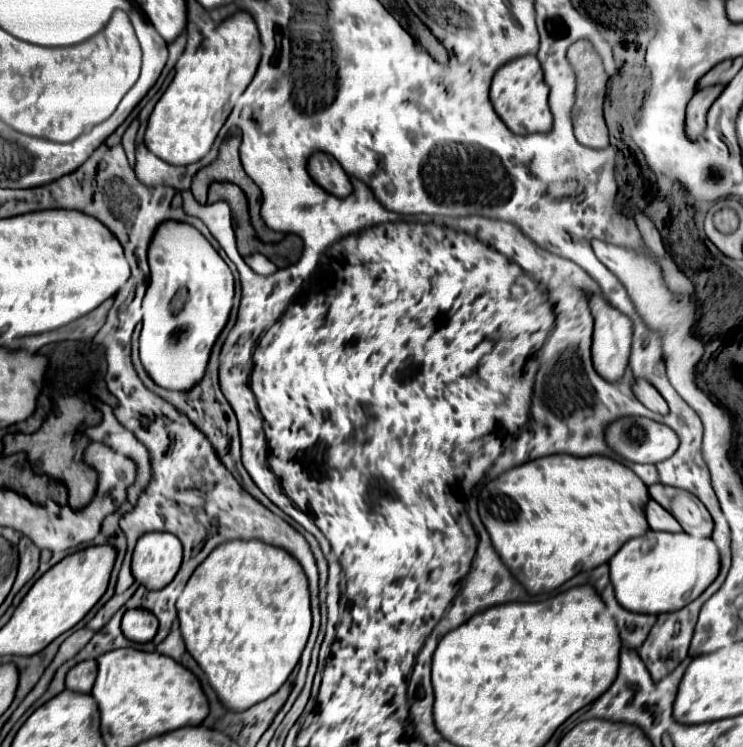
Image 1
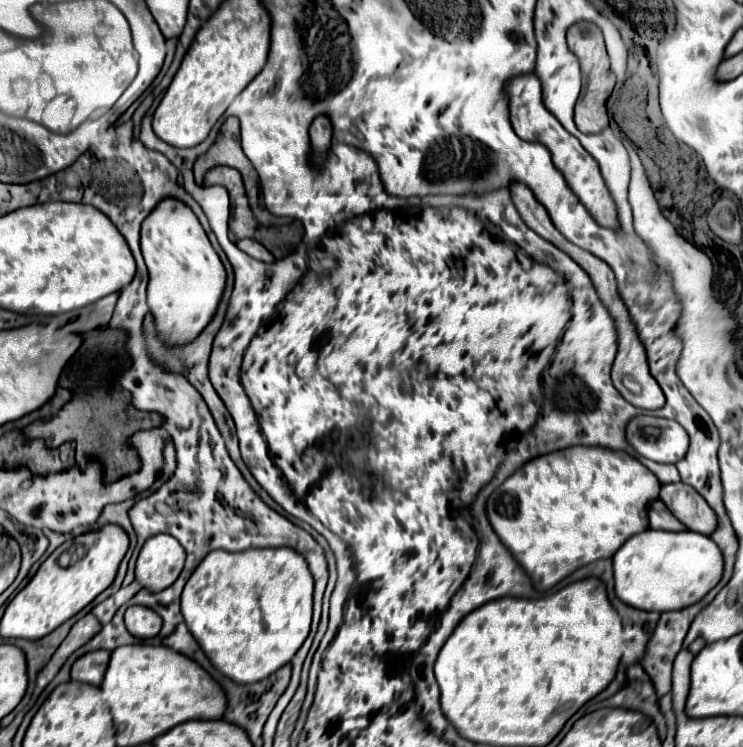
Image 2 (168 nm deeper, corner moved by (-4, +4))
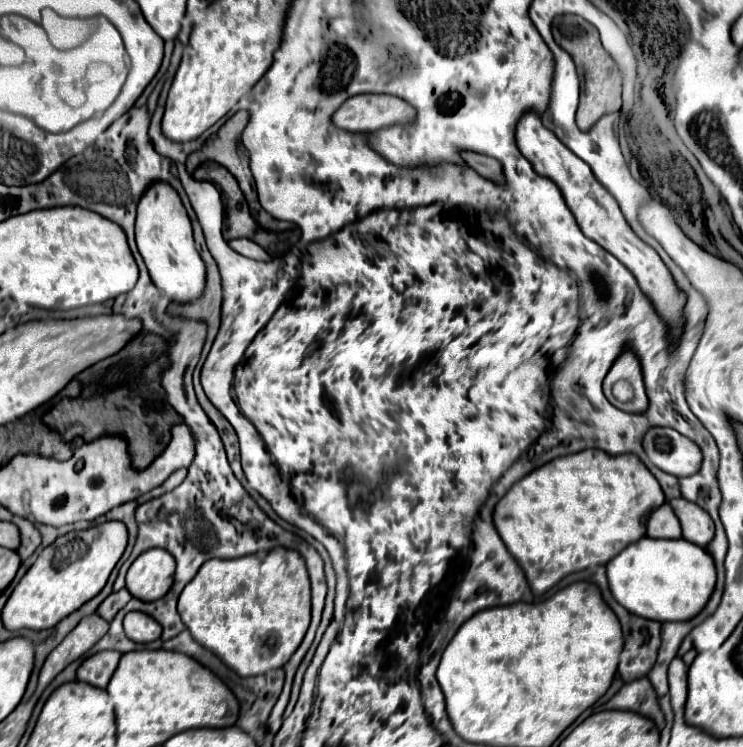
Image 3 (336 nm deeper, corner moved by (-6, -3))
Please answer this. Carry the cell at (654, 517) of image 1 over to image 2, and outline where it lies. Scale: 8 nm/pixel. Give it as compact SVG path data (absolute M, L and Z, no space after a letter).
M659 499L651 503L649 527L663 529L663 531L685 531L685 525L681 525L681 521L677 521L677 517Z

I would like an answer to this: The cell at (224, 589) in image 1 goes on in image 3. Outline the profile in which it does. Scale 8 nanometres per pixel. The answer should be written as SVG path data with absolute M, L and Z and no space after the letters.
M277 548L269 552L257 552L235 560L209 560L197 572L197 576L185 586L179 596L179 614L191 632L191 636L213 654L217 654L231 670L241 678L259 676L267 670L281 668L299 648L309 622L311 622L311 582L305 568L305 560L295 550Z

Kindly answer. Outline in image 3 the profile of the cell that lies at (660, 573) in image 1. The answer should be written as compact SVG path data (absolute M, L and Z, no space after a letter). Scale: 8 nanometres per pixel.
M641 538L629 544L607 564L607 578L613 598L637 616L657 622L679 622L697 616L713 594L717 572L709 552L685 538L655 540Z

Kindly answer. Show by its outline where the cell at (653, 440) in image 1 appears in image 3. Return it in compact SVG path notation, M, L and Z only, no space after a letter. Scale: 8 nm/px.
M649 428L643 436L643 448L657 468L677 478L695 474L703 460L699 446L673 428Z

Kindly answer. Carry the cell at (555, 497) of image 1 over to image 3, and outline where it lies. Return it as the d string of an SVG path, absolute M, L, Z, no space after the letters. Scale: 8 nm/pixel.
M583 450L555 458L521 478L495 506L493 522L511 556L523 568L535 596L551 590L561 578L589 566L601 566L619 554L627 544L645 536L643 516L665 504L665 494L655 476L637 456L607 456L599 450Z

